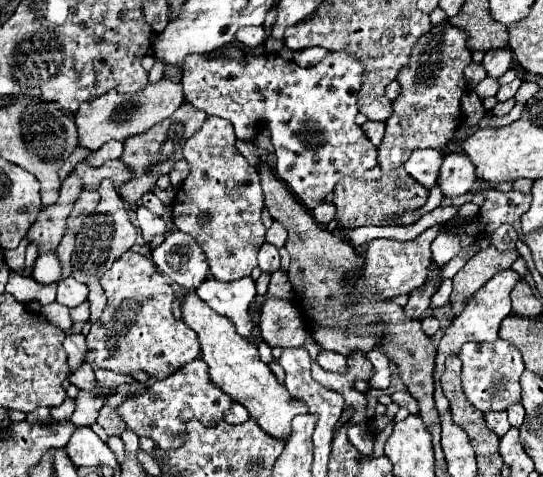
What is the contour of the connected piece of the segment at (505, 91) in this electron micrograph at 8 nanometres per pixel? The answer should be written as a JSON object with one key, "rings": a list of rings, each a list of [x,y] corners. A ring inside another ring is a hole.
{"rings":[[[515,78],[513,82],[509,82],[509,84],[501,86],[501,88],[499,88],[499,92],[497,92],[497,100],[499,100],[499,102],[505,102],[505,100],[513,98],[513,94],[517,92],[517,88],[519,88],[519,86],[521,86],[521,80],[519,80],[519,78]]]}

